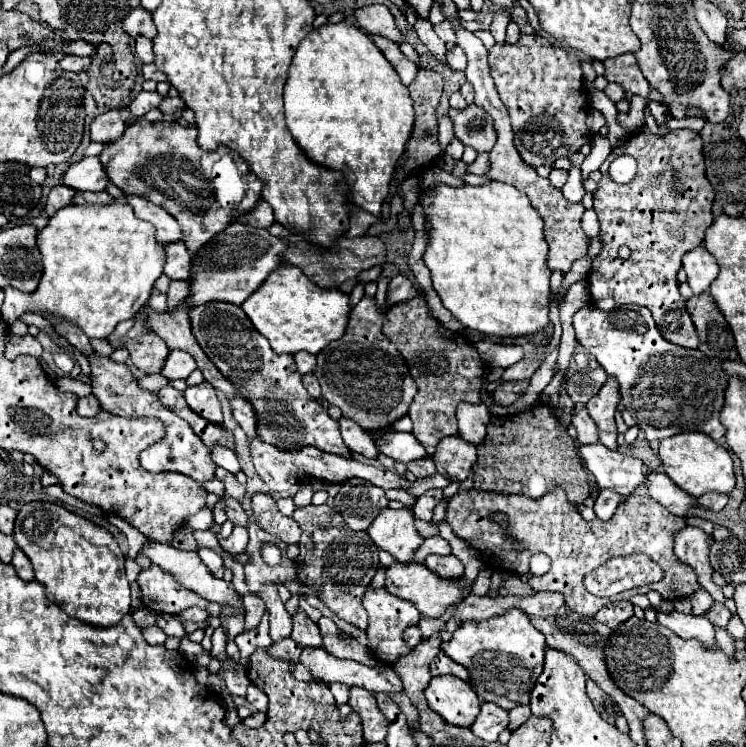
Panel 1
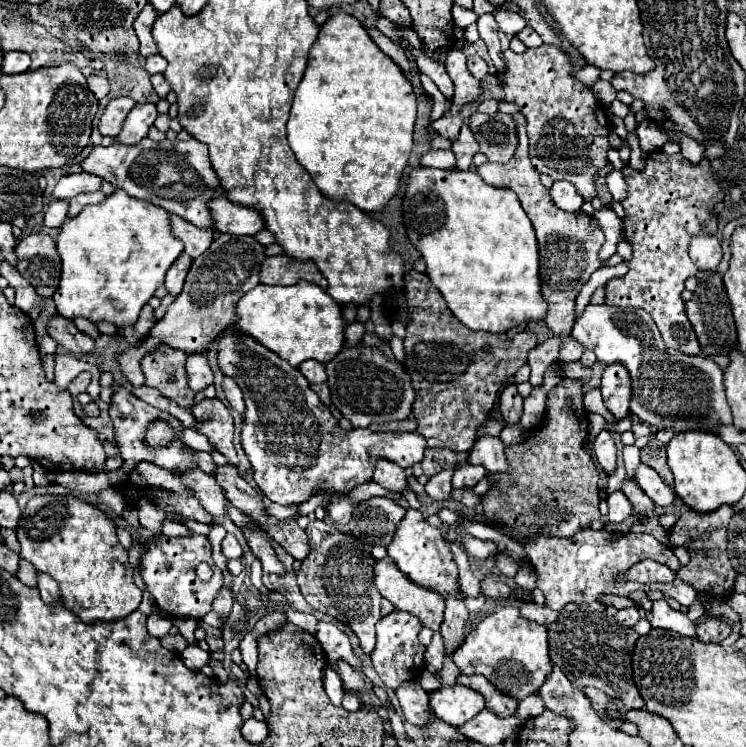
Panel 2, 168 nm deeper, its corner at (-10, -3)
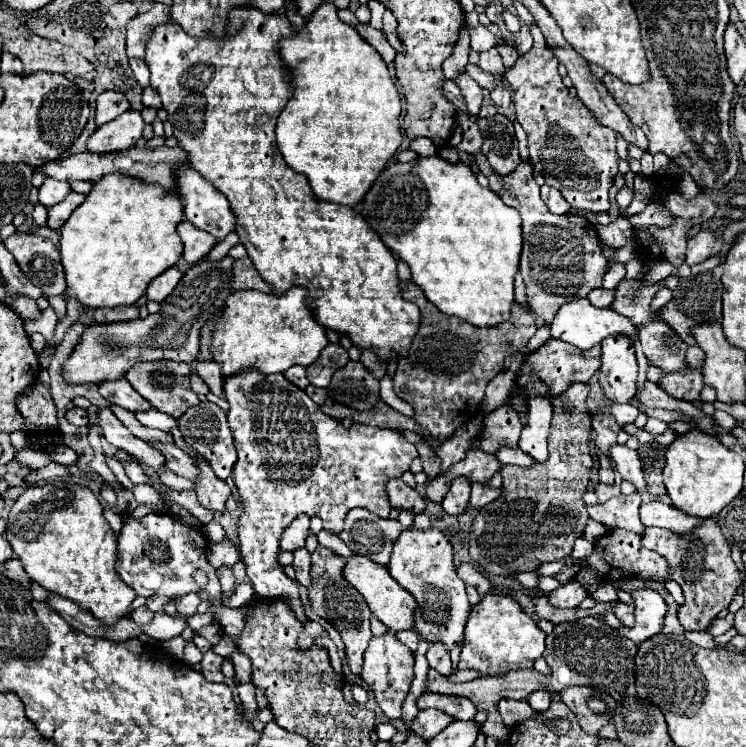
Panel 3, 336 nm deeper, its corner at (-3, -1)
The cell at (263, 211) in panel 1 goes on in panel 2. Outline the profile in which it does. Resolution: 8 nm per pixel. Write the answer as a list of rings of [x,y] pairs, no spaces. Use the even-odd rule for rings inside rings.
[[[225,196],[211,198],[209,202],[211,218],[215,222],[215,230],[223,234],[237,234],[237,236],[253,236],[263,230],[263,218],[255,212],[255,208],[245,208],[231,204]]]

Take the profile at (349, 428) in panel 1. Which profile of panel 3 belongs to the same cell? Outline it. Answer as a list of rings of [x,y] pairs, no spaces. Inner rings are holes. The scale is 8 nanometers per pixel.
[[[390,478],[386,482],[386,490],[388,490],[388,498],[390,498],[390,504],[396,506],[396,508],[408,508],[416,514],[424,512],[426,508],[426,500],[418,494],[418,490],[406,486],[400,478]]]

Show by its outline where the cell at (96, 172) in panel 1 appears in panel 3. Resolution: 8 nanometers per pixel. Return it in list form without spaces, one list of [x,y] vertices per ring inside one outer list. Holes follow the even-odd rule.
[[[46,178],[44,184],[40,186],[40,204],[44,204],[46,208],[62,202],[68,194],[72,192],[70,182],[68,180],[54,180],[54,178]]]

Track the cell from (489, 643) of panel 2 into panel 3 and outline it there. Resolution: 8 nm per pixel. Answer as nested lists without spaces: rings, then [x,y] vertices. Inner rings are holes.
[[[488,594],[472,610],[464,628],[464,648],[458,668],[472,668],[482,676],[498,676],[508,670],[530,668],[544,652],[546,634],[522,612],[518,602],[504,594]]]

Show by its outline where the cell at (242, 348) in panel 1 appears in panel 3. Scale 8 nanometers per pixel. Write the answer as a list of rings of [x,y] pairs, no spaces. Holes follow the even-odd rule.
[[[246,368],[224,380],[224,394],[230,404],[228,424],[234,436],[234,448],[238,452],[238,462],[234,464],[234,484],[244,504],[244,512],[240,514],[238,522],[238,536],[246,574],[250,576],[256,594],[264,598],[286,596],[290,610],[302,624],[306,624],[308,618],[298,596],[298,586],[284,574],[282,566],[276,562],[282,530],[298,514],[308,514],[320,516],[324,522],[324,530],[340,534],[346,514],[356,506],[368,508],[370,512],[388,518],[390,502],[384,484],[388,478],[402,476],[408,470],[410,462],[418,456],[418,450],[398,430],[374,428],[366,424],[352,424],[350,428],[344,428],[338,420],[318,410],[320,406],[304,390],[286,380],[280,372],[262,376],[256,372],[256,368]]]

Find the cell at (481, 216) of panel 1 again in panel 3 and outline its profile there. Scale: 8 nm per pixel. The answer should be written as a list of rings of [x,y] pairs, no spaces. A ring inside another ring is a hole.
[[[418,156],[416,160],[406,162],[406,164],[400,164],[400,162],[388,164],[384,168],[384,172],[378,176],[378,180],[372,184],[370,192],[366,194],[362,216],[368,220],[370,228],[380,234],[384,244],[410,266],[412,280],[424,290],[428,300],[432,304],[436,304],[436,308],[440,308],[440,312],[450,314],[450,316],[458,316],[458,318],[462,318],[462,320],[466,320],[466,322],[470,322],[474,326],[498,326],[498,324],[502,324],[502,322],[506,322],[510,318],[510,312],[512,312],[512,306],[514,306],[514,276],[516,276],[516,272],[520,268],[520,254],[522,254],[520,214],[516,212],[516,208],[506,206],[496,192],[492,192],[490,188],[480,186],[476,176],[474,176],[474,172],[472,172],[472,168],[468,164],[464,164],[464,162],[452,164],[448,160],[442,160],[440,156],[426,156],[426,158]]]

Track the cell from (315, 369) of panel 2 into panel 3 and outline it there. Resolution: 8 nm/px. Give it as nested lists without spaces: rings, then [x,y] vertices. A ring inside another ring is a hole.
[[[292,366],[292,368],[288,368],[288,370],[284,372],[284,376],[286,376],[292,384],[296,384],[298,388],[302,388],[302,390],[308,386],[306,368],[302,368],[302,366]]]

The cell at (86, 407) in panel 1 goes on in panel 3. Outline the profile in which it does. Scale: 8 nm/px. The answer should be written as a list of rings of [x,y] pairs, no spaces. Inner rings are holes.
[[[72,408],[72,410],[68,410],[66,418],[74,426],[86,426],[88,424],[88,412],[84,408]]]

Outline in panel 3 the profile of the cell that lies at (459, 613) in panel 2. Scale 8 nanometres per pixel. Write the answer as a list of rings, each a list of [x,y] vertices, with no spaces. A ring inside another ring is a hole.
[[[434,642],[430,646],[430,650],[426,652],[426,658],[428,658],[428,664],[430,668],[438,670],[440,674],[448,676],[452,672],[452,660],[450,660],[450,650],[446,648],[444,642]]]

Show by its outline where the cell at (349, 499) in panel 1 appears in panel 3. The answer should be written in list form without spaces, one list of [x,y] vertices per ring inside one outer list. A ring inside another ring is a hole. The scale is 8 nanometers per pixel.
[[[354,508],[348,512],[340,538],[354,554],[364,554],[378,564],[388,564],[392,544],[402,532],[398,520],[380,518],[366,508]]]

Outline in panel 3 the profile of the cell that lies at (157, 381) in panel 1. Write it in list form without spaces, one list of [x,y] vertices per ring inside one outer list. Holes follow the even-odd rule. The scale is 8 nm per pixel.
[[[224,256],[222,260],[200,260],[192,264],[178,286],[162,302],[156,314],[144,320],[130,320],[120,324],[96,324],[82,334],[70,360],[64,362],[64,378],[70,384],[80,382],[106,382],[120,380],[126,370],[144,360],[182,360],[194,362],[200,352],[200,330],[216,314],[222,312],[230,290],[232,290],[232,268],[234,258]]]

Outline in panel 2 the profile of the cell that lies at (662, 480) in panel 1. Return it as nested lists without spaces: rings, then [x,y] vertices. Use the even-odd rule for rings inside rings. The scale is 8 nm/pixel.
[[[639,464],[635,470],[635,482],[639,482],[641,490],[657,504],[657,506],[671,506],[675,502],[675,492],[671,490],[671,486],[667,486],[659,474],[655,474],[653,468],[649,468],[647,464]]]

